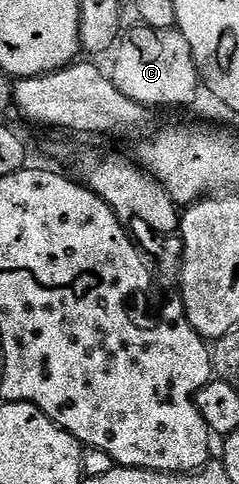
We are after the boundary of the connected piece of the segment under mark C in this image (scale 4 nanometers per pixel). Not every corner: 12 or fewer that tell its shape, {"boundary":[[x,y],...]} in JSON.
{"boundary":[[135,25],[112,78],[140,105],[186,107],[200,80],[177,29]]}

